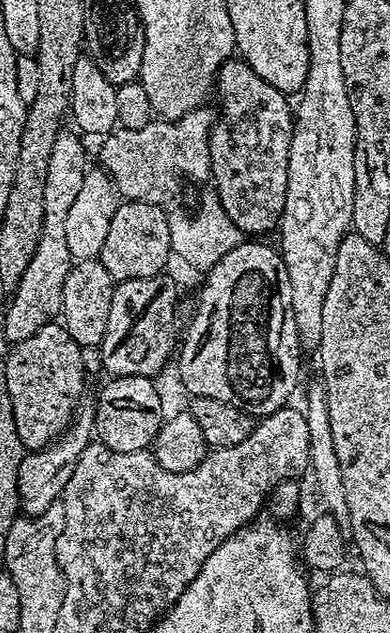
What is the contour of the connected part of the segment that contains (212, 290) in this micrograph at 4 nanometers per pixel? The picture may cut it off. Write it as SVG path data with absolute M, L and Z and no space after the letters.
M241 242L240 245L230 250L213 268L206 272L203 277L204 289L200 292L200 301L196 304L196 313L192 316L192 325L188 328L188 333L183 333L182 343L178 348L178 360L180 356L180 380L184 383L184 388L188 391L189 397L201 396L202 398L214 398L218 402L226 402L235 408L241 408L243 412L248 413L253 418L263 418L285 407L292 396L292 391L296 388L296 383L300 380L300 355L302 349L300 339L294 326L294 310L290 302L290 278L286 274L284 260L275 247L264 242Z

